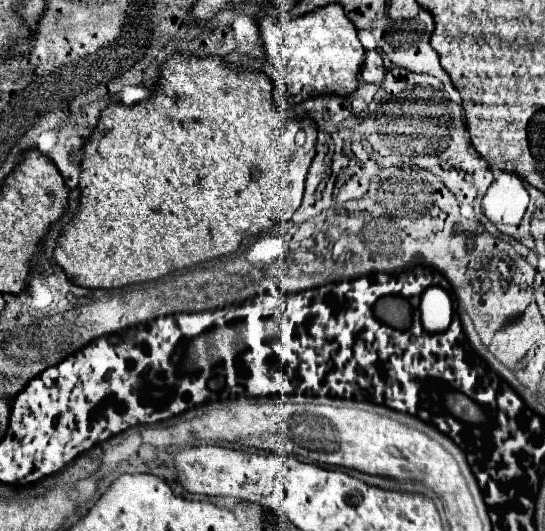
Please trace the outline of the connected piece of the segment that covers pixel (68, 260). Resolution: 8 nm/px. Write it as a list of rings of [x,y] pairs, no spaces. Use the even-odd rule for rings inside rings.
[[[175,54],[169,62],[163,64],[161,80],[157,82],[155,94],[149,100],[139,102],[135,106],[111,104],[101,112],[99,124],[91,140],[85,144],[85,156],[81,164],[81,204],[75,218],[65,226],[57,242],[55,260],[65,270],[67,278],[73,284],[79,284],[85,288],[121,288],[129,284],[157,280],[173,270],[181,270],[181,268],[187,268],[187,266],[193,266],[211,258],[231,254],[239,248],[243,238],[253,236],[275,224],[287,222],[293,216],[293,212],[299,208],[303,190],[305,190],[307,168],[315,156],[315,140],[317,140],[317,132],[311,118],[289,120],[281,116],[281,112],[275,108],[273,84],[265,72],[235,70],[223,60],[219,60],[217,56],[195,58],[195,56]],[[297,136],[301,136],[303,140],[301,146],[297,146]]]

